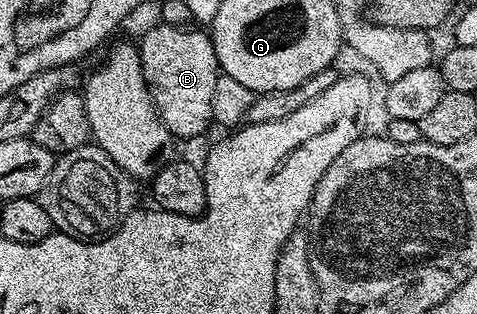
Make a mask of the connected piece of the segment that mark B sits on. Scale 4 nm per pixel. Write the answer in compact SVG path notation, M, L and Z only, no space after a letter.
M162 22L156 25L137 44L151 100L172 136L199 136L213 124L213 89L221 74L215 47L210 35L198 27L178 28Z

